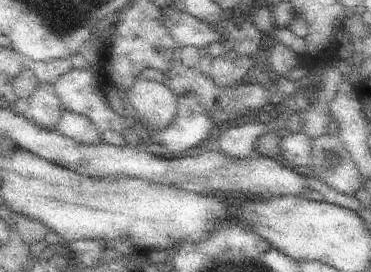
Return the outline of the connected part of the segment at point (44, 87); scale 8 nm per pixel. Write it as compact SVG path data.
M38 83L29 98L25 115L40 126L56 129L60 122L63 104L52 83Z

